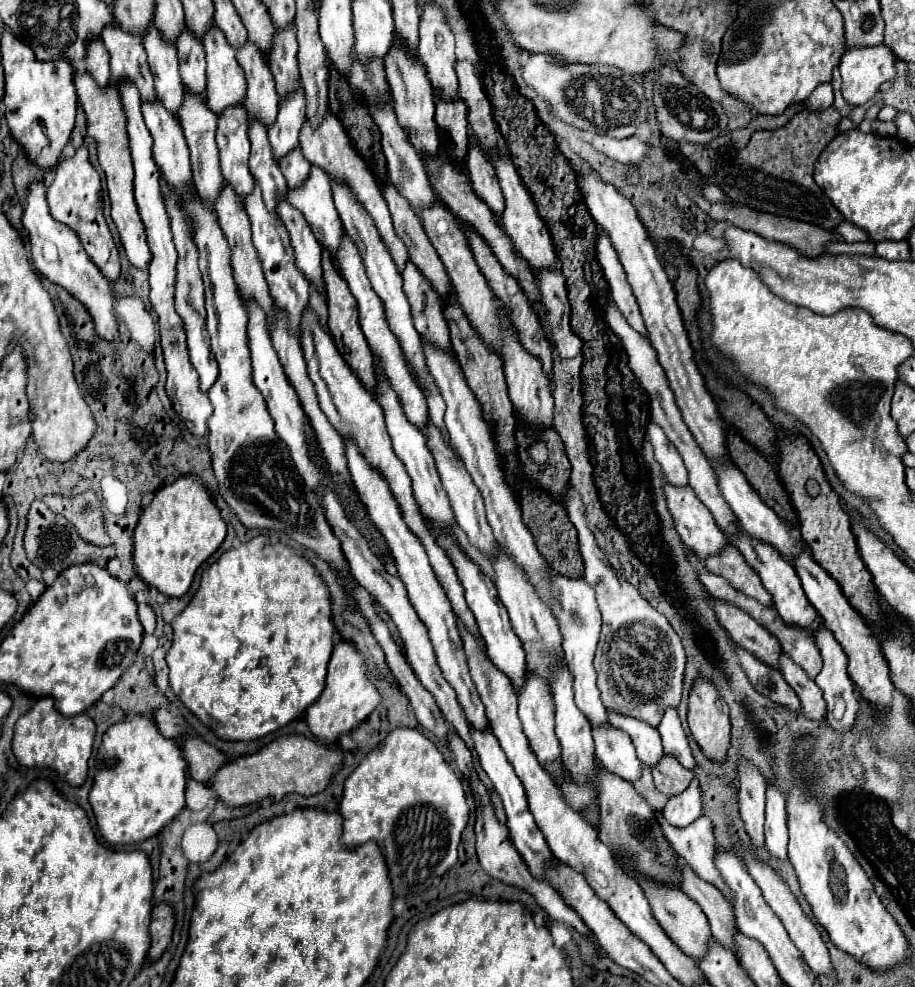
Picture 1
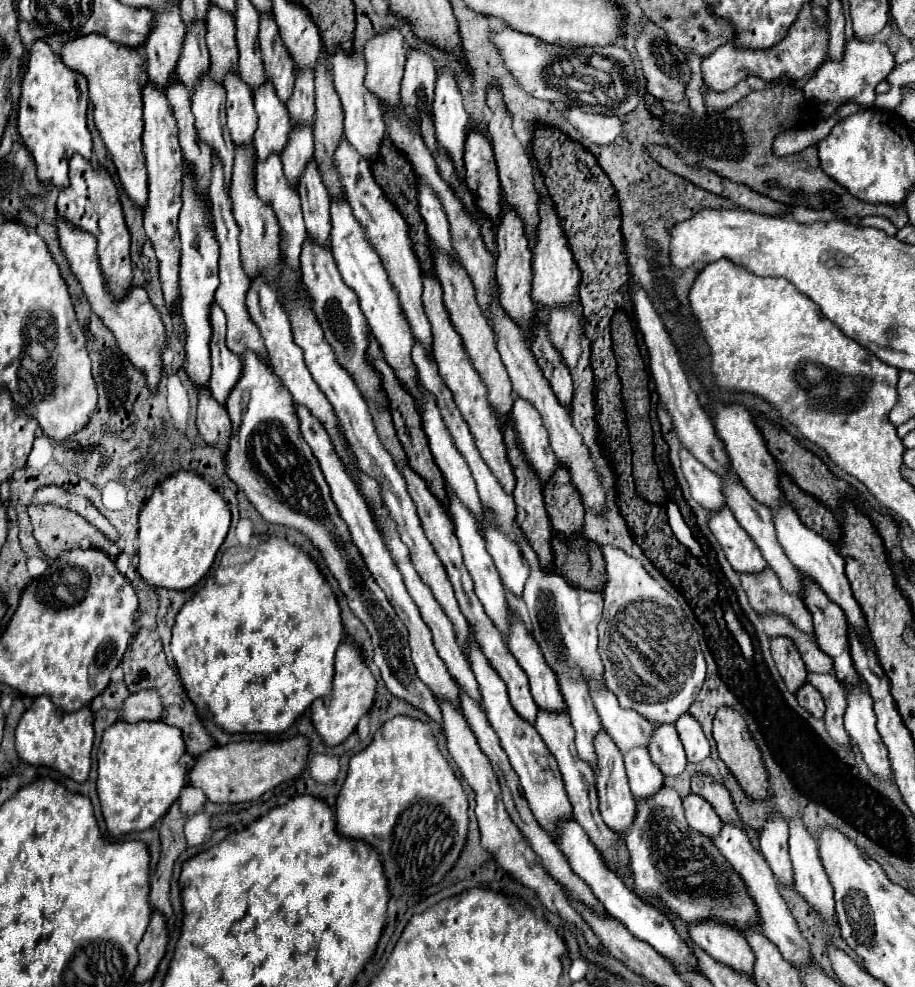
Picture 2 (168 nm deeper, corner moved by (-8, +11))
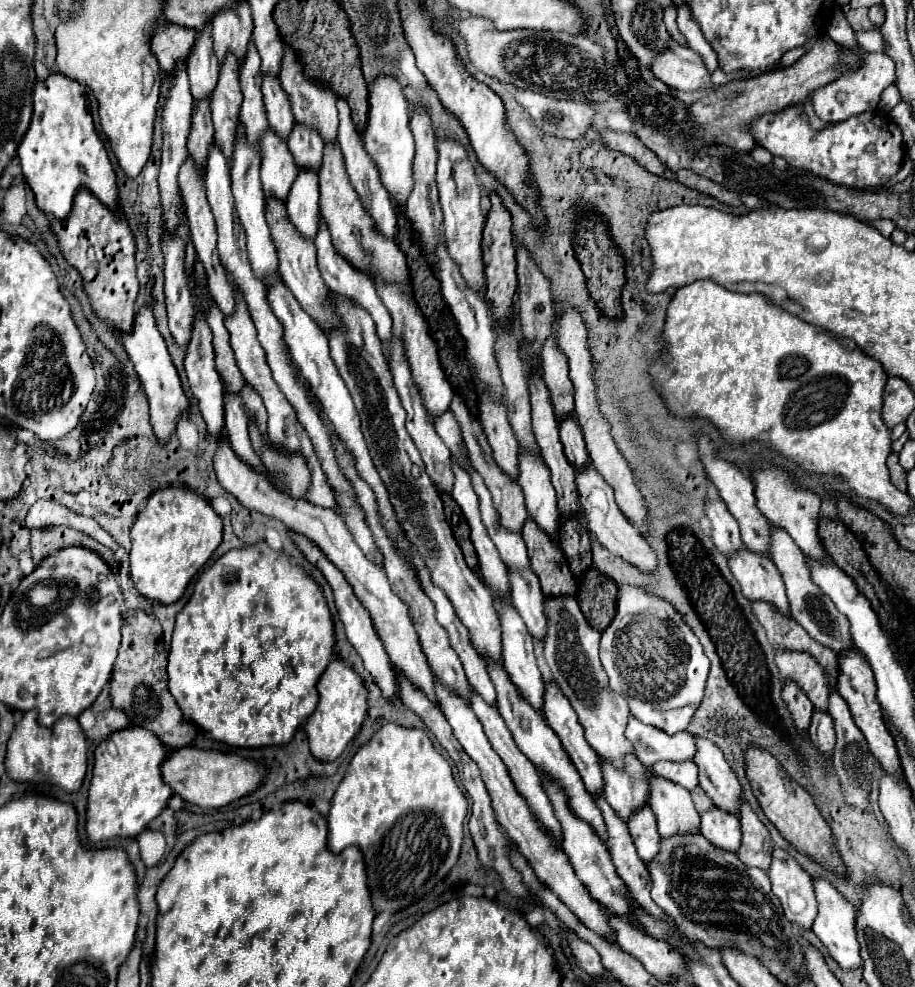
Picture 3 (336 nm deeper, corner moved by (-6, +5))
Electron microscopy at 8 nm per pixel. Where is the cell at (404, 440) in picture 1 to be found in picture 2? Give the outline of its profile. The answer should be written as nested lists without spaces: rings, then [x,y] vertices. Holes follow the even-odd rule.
[[[448,488],[448,496],[450,496],[450,516],[452,516],[452,524],[456,528],[456,536],[460,540],[460,546],[462,546],[462,554],[464,554],[464,564],[472,576],[472,582],[474,582],[474,592],[476,596],[480,598],[480,602],[484,604],[484,610],[486,614],[490,616],[490,620],[496,624],[496,628],[502,632],[504,640],[508,640],[510,636],[510,620],[508,620],[508,600],[506,600],[506,592],[504,592],[504,586],[502,586],[502,580],[498,576],[498,570],[490,558],[490,554],[486,552],[486,542],[482,538],[482,534],[478,532],[478,524],[474,520],[474,516],[464,508],[464,504],[460,504],[460,500],[456,498],[454,492],[450,492]]]

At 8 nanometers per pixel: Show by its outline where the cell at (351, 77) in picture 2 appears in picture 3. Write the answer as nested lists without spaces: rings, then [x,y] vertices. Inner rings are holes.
[[[338,98],[338,116],[340,116],[340,128],[338,128],[338,144],[342,148],[344,154],[344,162],[346,162],[346,170],[350,176],[350,182],[354,186],[354,190],[358,192],[364,208],[368,210],[368,214],[372,216],[372,220],[378,224],[378,230],[386,236],[386,238],[394,238],[396,234],[396,214],[394,214],[394,204],[390,202],[390,194],[386,194],[386,188],[380,184],[380,174],[378,174],[378,166],[374,166],[374,160],[370,158],[368,150],[362,146],[362,136],[358,132],[358,128],[354,126],[352,114],[350,114],[350,106],[344,98]]]

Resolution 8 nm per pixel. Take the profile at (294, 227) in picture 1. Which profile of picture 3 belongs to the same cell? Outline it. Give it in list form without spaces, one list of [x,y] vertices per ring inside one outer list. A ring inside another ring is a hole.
[[[330,292],[330,302],[334,302],[334,310],[342,310],[342,318],[346,318],[346,330],[338,330],[338,334],[326,334],[330,344],[330,358],[334,360],[346,388],[352,394],[354,406],[362,420],[362,434],[366,438],[374,466],[378,468],[378,474],[390,492],[394,512],[402,520],[412,544],[424,556],[426,566],[432,574],[432,582],[442,588],[454,604],[454,610],[462,624],[468,628],[478,654],[498,660],[502,658],[502,632],[498,616],[492,608],[492,596],[478,580],[478,576],[466,566],[464,556],[444,518],[442,500],[438,498],[436,488],[426,474],[426,468],[422,466],[420,452],[406,432],[406,410],[402,408],[402,402],[392,384],[392,374],[382,356],[382,342],[378,342],[378,334],[374,334],[374,322],[370,314],[362,310],[362,306],[354,306],[354,302],[348,304],[334,292]]]

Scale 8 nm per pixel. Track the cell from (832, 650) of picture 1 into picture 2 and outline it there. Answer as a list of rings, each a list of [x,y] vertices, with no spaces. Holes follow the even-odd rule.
[[[860,682],[860,694],[848,696],[848,710],[844,716],[844,726],[852,740],[858,744],[864,762],[880,782],[892,782],[892,764],[888,758],[888,748],[876,730],[876,714],[872,708],[872,698],[864,682]]]

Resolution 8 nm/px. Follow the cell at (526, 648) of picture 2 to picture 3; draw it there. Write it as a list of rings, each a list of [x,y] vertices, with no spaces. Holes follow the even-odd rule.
[[[544,682],[544,706],[542,706],[542,714],[548,722],[548,726],[556,732],[556,736],[560,738],[564,750],[568,752],[572,764],[576,766],[578,774],[582,776],[582,782],[586,786],[586,790],[590,794],[600,794],[602,792],[602,774],[600,774],[600,766],[598,766],[598,754],[594,752],[594,748],[586,742],[584,738],[584,730],[582,724],[578,722],[578,716],[574,712],[574,708],[570,706],[570,702],[564,698],[564,694],[558,690],[556,682]]]

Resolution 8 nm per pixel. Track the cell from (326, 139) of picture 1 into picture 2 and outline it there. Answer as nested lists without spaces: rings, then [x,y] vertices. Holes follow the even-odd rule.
[[[346,140],[340,142],[340,148],[336,150],[336,156],[334,156],[334,164],[342,176],[346,200],[354,212],[354,218],[366,230],[366,240],[372,244],[372,248],[380,256],[382,266],[388,274],[388,280],[400,296],[400,304],[404,308],[412,334],[424,346],[426,356],[432,358],[432,332],[430,332],[430,322],[422,308],[420,264],[416,264],[416,254],[412,252],[412,242],[408,240],[408,224],[404,224],[404,218],[400,216],[400,212],[396,212],[396,208],[392,208],[392,204],[388,204],[388,200],[384,200],[384,194],[380,192],[380,186],[376,184],[368,162],[362,156],[358,156],[358,152]]]

